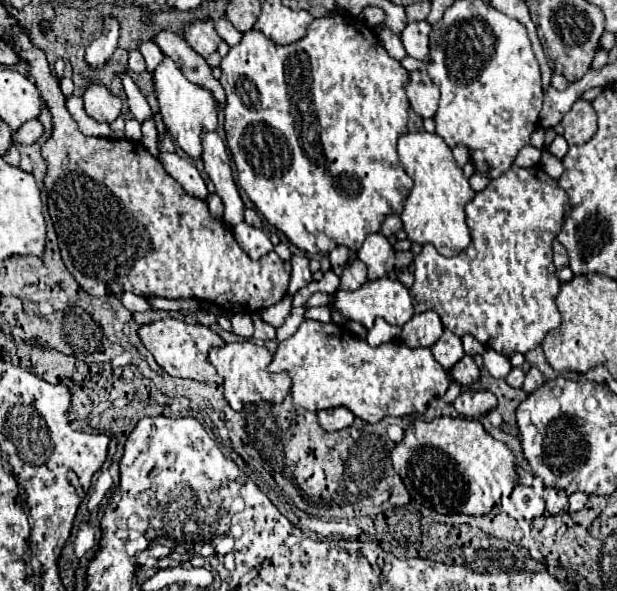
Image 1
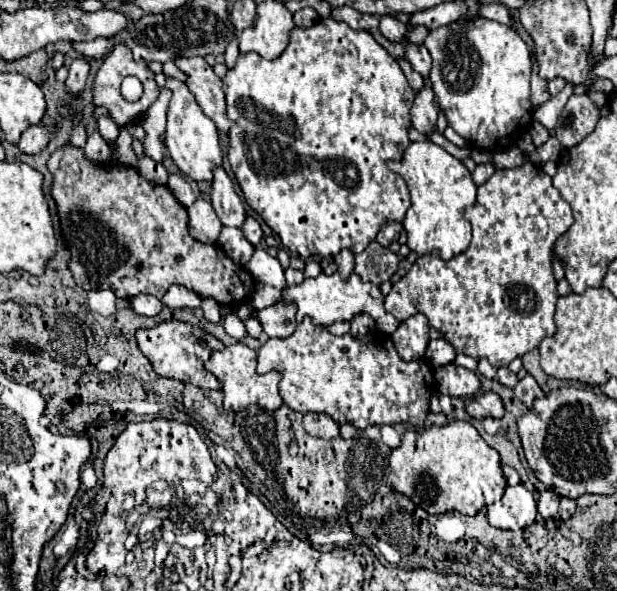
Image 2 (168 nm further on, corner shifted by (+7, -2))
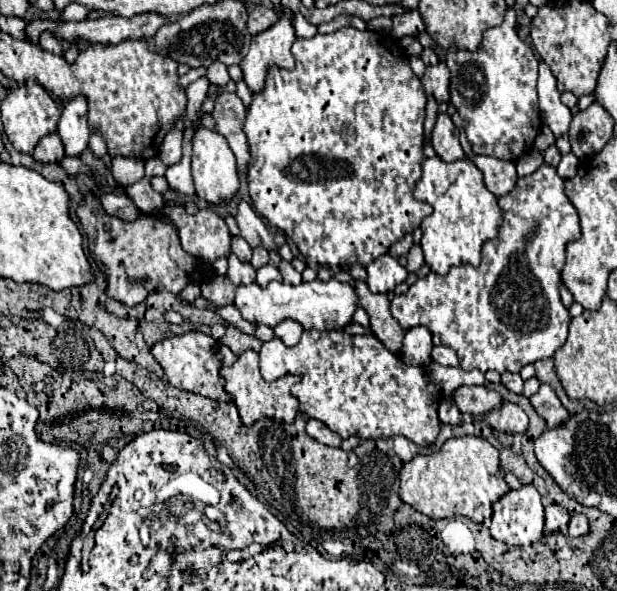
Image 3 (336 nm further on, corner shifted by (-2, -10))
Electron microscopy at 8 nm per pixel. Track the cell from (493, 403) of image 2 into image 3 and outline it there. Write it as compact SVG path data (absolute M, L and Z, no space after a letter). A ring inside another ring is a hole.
M503 402L501 408L495 408L485 414L485 422L499 432L509 432L509 434L523 434L527 430L529 418L527 414L511 402Z

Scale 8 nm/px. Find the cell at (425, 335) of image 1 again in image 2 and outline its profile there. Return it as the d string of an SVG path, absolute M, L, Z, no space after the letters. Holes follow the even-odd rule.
M416 314L404 322L392 332L392 342L396 346L396 352L404 360L422 358L428 346L428 320L424 314Z

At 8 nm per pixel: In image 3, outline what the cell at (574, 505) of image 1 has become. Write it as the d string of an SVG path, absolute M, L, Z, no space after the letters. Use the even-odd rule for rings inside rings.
M573 514L571 516L571 522L569 522L569 536L583 536L589 532L589 524L587 524L587 518L585 514Z

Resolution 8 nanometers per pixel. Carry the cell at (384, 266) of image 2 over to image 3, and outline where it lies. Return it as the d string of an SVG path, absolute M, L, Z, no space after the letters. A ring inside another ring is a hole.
M383 254L381 258L373 260L369 266L367 266L367 286L371 292L389 292L393 290L397 284L405 282L407 278L407 270L399 264L397 258L389 256L389 254Z

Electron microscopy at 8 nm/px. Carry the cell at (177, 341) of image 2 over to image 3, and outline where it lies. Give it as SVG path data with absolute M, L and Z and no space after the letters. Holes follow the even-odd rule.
M187 332L181 336L171 336L165 338L161 342L157 342L151 348L151 354L155 356L155 360L161 364L167 380L171 386L193 392L193 394L201 394L207 396L211 400L233 400L231 394L225 392L225 380L221 378L219 370L223 366L229 366L237 360L237 356L219 340L213 340L211 336L203 334L203 332Z

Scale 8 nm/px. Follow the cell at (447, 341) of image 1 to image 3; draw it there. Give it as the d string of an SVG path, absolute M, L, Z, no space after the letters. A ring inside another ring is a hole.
M435 346L433 352L431 352L431 358L437 364L443 364L443 366L459 366L457 354L451 348L447 348L447 346Z

